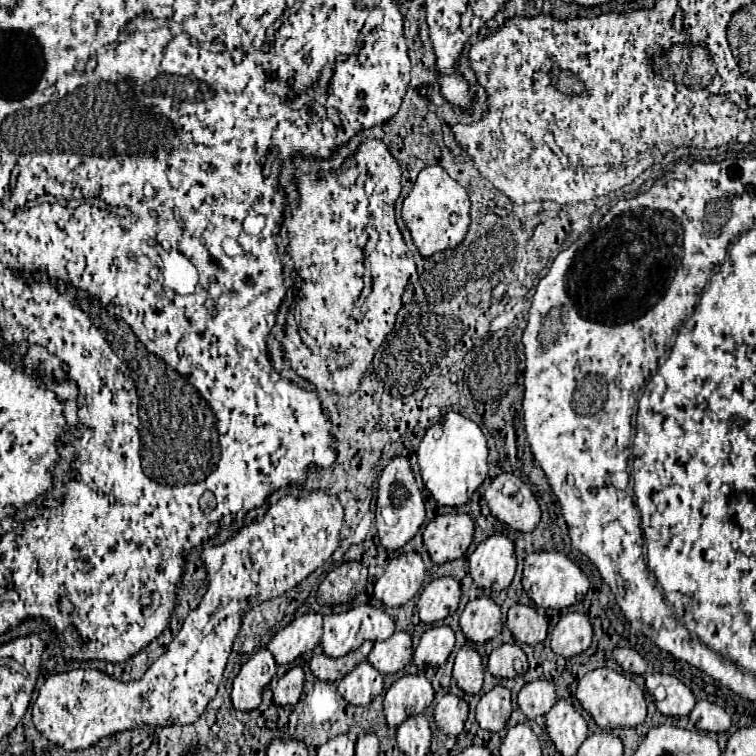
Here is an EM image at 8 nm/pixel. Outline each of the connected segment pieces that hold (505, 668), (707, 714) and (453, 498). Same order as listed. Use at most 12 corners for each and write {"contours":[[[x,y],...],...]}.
{"contours":[[[519,643],[491,651],[487,671],[493,677],[515,677],[513,663],[527,663]],[[697,701],[689,721],[709,733],[727,731],[731,717],[709,701]],[[449,411],[423,437],[421,477],[439,505],[487,477],[477,423]]]}

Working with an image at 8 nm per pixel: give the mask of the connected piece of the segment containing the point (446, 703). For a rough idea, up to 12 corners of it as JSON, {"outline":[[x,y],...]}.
{"outline":[[447,693],[435,705],[435,723],[459,735],[469,715],[467,701]]}

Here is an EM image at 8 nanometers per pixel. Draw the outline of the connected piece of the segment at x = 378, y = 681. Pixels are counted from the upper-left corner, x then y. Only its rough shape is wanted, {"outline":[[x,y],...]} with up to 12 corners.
{"outline":[[361,661],[337,683],[351,705],[367,705],[383,691],[383,675]]}

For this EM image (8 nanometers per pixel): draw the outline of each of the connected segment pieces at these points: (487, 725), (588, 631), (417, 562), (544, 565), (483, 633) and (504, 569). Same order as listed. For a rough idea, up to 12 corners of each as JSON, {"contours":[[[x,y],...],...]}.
{"contours":[[[503,685],[487,691],[477,721],[501,731],[511,715],[511,695]],[[565,613],[551,649],[573,657],[589,649],[593,627],[583,613]],[[419,553],[389,561],[375,583],[387,607],[405,605],[423,585]],[[559,551],[529,553],[523,589],[545,609],[575,605],[587,575]],[[475,597],[461,613],[461,631],[473,643],[501,633],[501,609]],[[491,535],[469,555],[479,589],[503,591],[515,575],[515,545]]]}

